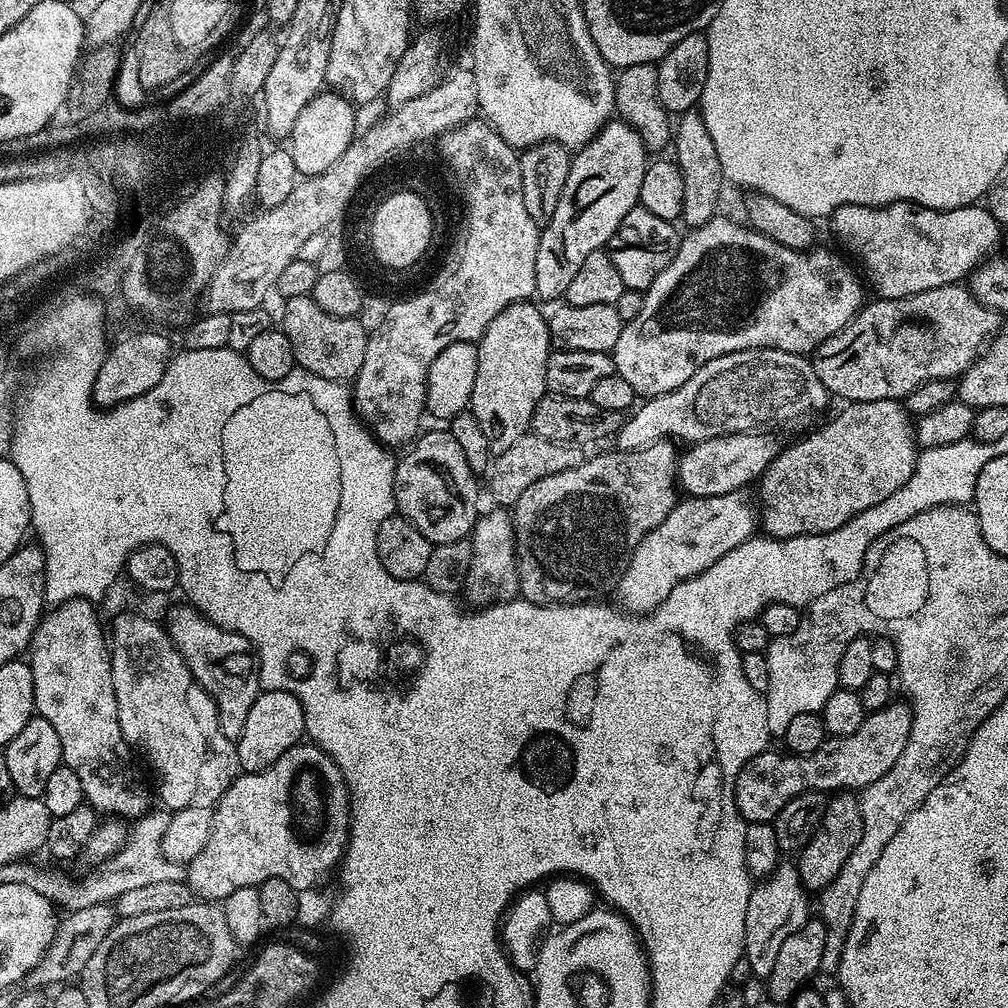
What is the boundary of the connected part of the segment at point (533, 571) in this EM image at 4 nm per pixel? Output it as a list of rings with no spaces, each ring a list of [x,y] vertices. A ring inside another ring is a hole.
[[[659,440],[632,452],[613,450],[601,456],[589,455],[582,466],[562,470],[562,474],[550,474],[550,478],[542,478],[524,491],[510,512],[516,531],[519,595],[531,604],[582,604],[607,597],[604,595],[611,588],[613,591],[624,577],[638,542],[676,506],[676,448],[671,440]]]

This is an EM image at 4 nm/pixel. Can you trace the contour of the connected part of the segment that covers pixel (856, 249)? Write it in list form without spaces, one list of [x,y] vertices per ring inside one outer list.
[[[894,202],[882,208],[853,204],[842,206],[832,212],[830,223],[837,242],[845,248],[843,251],[853,252],[864,263],[869,276],[867,279],[870,284],[872,279],[872,284],[876,287],[875,295],[885,300],[901,300],[919,292],[934,290],[938,286],[961,283],[965,278],[971,277],[972,273],[997,251],[996,243],[999,242],[1002,232],[1001,224],[984,206],[969,206],[939,212],[910,202]]]

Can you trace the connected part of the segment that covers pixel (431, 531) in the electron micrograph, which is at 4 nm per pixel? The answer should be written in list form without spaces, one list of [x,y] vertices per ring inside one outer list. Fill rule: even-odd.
[[[451,431],[426,432],[405,451],[409,452],[404,457],[396,460],[394,494],[396,512],[406,517],[414,526],[418,526],[418,530],[422,530],[425,538],[435,546],[465,539],[471,533],[478,519],[476,503],[480,500],[480,492],[476,489],[477,473],[470,470],[466,458],[462,455],[462,449],[459,448],[458,442],[454,442]]]

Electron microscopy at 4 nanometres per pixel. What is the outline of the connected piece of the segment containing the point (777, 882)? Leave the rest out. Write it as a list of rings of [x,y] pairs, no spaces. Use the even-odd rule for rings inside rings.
[[[780,862],[771,873],[763,877],[762,882],[757,883],[750,894],[750,902],[746,906],[746,934],[744,935],[744,954],[743,957],[750,960],[750,970],[753,977],[767,978],[770,970],[774,970],[774,961],[778,959],[778,950],[790,934],[798,931],[803,924],[810,918],[808,912],[808,899],[810,893],[800,881],[800,875],[795,863]]]

